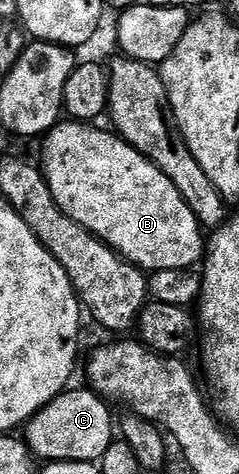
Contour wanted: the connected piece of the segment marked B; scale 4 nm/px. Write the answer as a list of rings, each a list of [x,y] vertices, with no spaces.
[[[59,123],[45,134],[41,142],[40,172],[55,204],[65,217],[80,223],[80,227],[99,237],[123,261],[143,271],[193,270],[204,257],[204,229],[198,224],[196,215],[192,215],[188,203],[184,203],[168,175],[161,173],[144,154],[113,132],[94,128],[98,127],[90,123]]]

